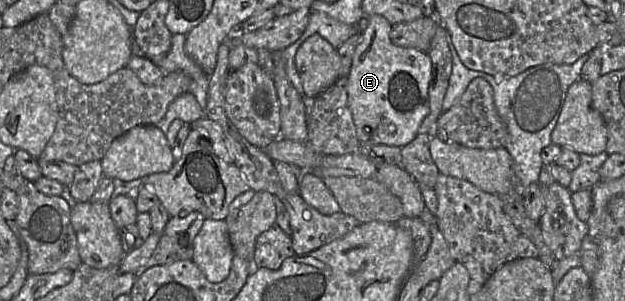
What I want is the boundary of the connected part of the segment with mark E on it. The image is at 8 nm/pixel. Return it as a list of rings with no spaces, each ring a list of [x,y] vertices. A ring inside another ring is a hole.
[[[369,16],[369,25],[361,32],[347,76],[348,107],[356,127],[356,136],[361,143],[381,143],[402,148],[419,133],[422,121],[429,113],[428,88],[432,64],[426,52],[394,45],[390,39],[391,29],[392,24],[384,16]]]

